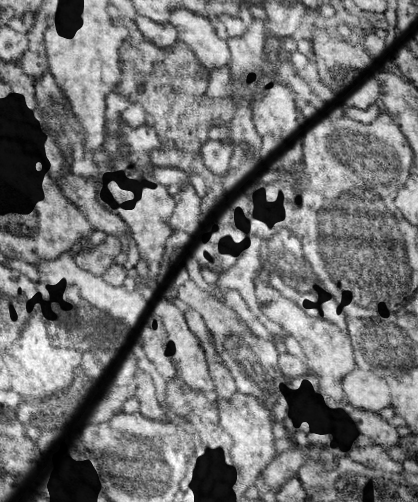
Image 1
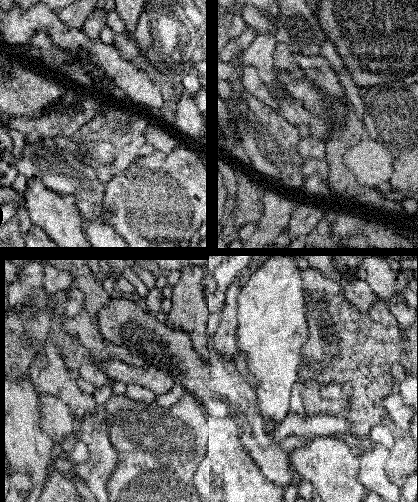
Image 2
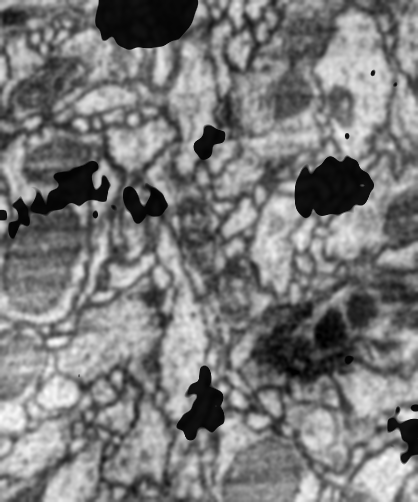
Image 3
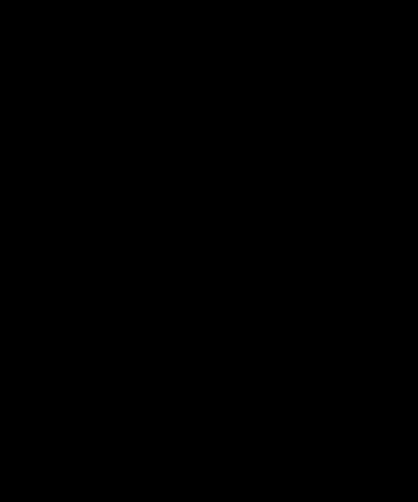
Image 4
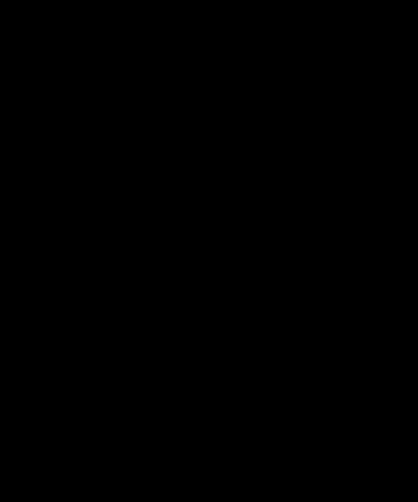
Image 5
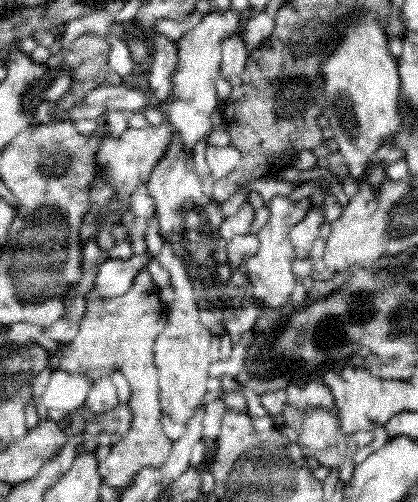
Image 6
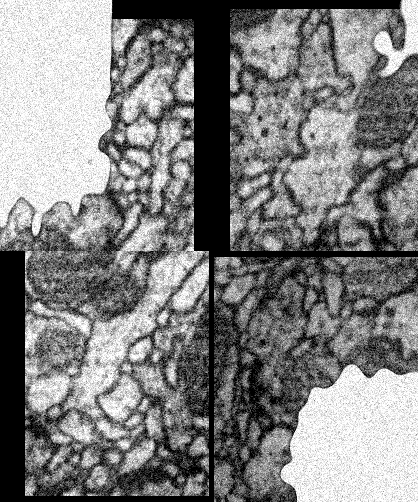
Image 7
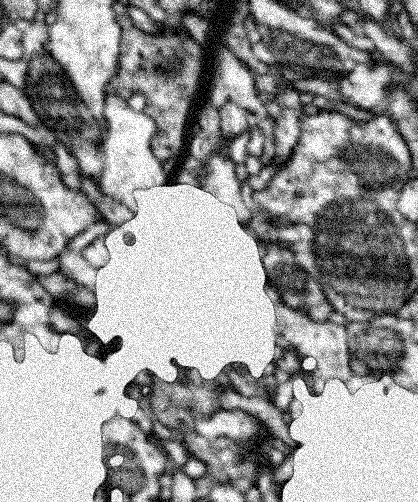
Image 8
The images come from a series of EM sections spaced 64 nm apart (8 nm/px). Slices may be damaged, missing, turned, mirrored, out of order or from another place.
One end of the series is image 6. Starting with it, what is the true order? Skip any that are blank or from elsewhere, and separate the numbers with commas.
6, 3, 2, 1, 8, 7

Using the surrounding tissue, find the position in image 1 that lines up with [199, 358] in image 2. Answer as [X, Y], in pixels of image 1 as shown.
[393, 79]

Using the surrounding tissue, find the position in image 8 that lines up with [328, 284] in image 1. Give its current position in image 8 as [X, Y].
[326, 288]

